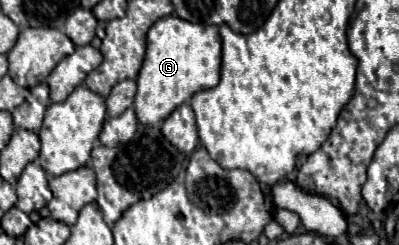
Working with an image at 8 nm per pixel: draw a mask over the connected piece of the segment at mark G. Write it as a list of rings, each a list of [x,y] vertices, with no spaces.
[[[164,16],[148,30],[146,58],[138,74],[138,92],[134,110],[138,122],[152,126],[168,118],[180,104],[190,100],[192,94],[214,88],[220,82],[222,40],[218,26],[192,24],[178,16]]]

